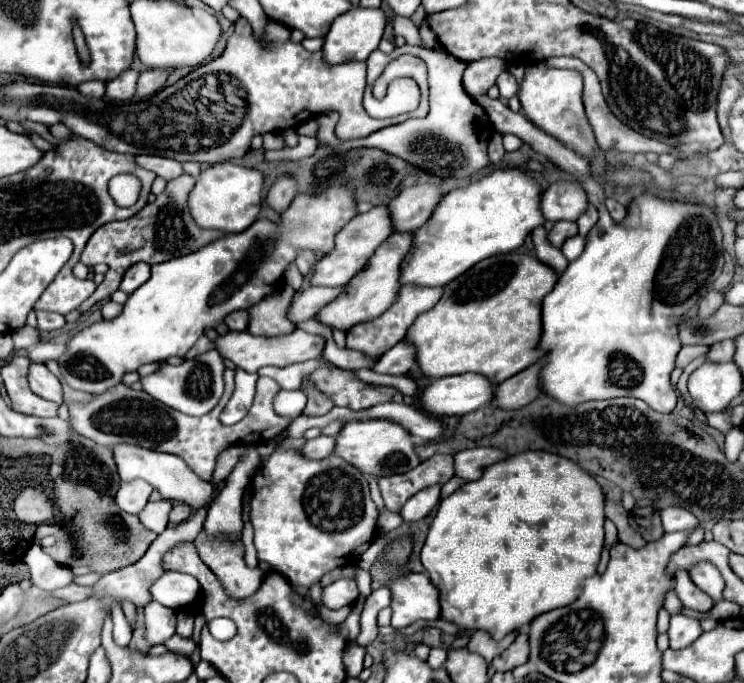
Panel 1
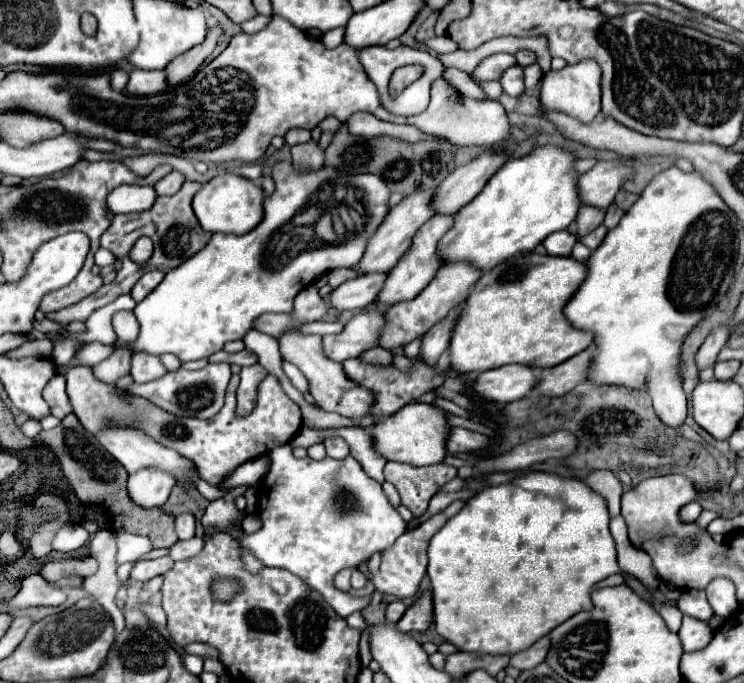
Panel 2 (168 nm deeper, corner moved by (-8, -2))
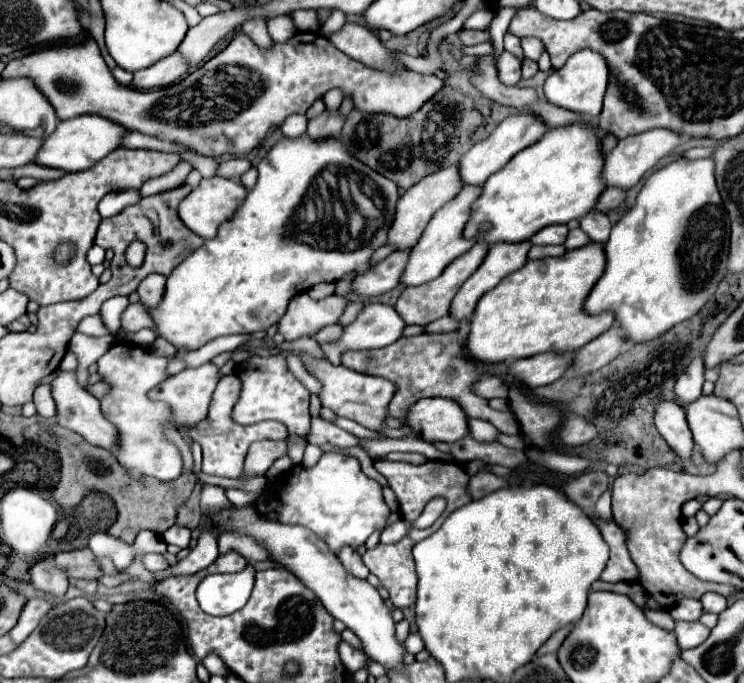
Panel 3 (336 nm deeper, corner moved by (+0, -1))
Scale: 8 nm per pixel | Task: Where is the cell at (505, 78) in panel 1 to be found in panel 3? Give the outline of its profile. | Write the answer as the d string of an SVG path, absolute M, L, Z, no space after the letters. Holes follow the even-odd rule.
M504 51L500 55L500 61L496 63L498 67L498 79L504 83L504 85L516 85L520 81L520 67L522 67L522 61L518 57L514 57L512 53Z

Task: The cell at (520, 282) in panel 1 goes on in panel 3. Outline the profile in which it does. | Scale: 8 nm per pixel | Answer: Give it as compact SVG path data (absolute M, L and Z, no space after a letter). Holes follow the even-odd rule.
M590 243L580 249L566 251L562 257L550 257L544 261L528 261L524 269L514 271L504 277L494 289L484 293L476 305L470 321L470 335L466 339L466 351L472 359L482 363L504 363L510 359L524 359L538 353L572 353L596 339L600 333L608 331L612 325L612 313L604 315L584 315L582 303L590 293L592 285L604 273L606 257L600 243Z

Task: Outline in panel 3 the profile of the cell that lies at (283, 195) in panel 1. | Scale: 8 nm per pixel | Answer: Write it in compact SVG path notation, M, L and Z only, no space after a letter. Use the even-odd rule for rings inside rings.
M324 111L316 119L308 121L308 137L314 141L332 139L332 137L336 139L340 135L342 125L344 125L344 117L340 117L338 111L332 111L332 113Z

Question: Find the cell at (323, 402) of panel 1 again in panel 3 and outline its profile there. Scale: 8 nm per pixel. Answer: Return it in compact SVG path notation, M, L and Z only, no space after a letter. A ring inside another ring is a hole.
M298 353L302 365L306 367L306 371L316 377L320 383L322 383L322 389L320 389L320 403L322 407L328 407L332 409L338 417L346 417L346 419L352 419L372 431L378 431L384 427L384 419L386 419L386 405L388 405L388 399L392 399L392 393L394 393L394 385L386 379L380 379L380 377L372 377L372 375L360 375L344 365L332 365L328 359L318 359L318 357L312 357L308 353Z

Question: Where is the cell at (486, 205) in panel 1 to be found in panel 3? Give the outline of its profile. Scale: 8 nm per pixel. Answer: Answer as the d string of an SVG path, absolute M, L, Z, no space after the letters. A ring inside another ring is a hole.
M596 123L592 129L568 125L550 129L540 141L516 153L506 167L482 185L480 197L472 203L464 237L486 245L500 241L522 243L548 225L568 223L590 213L596 197L604 191L604 185L600 185L600 169L604 165L600 153L602 135L604 131ZM484 225L490 229L482 229Z

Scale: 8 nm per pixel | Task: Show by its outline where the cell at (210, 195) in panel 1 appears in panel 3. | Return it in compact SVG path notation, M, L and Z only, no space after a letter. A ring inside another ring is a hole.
M214 175L214 177L202 179L200 185L192 189L190 195L180 203L180 219L184 221L184 225L188 225L188 229L192 229L194 233L200 233L200 237L212 239L218 227L224 221L230 221L234 217L236 209L242 205L244 199L246 199L246 187L240 185L240 181Z

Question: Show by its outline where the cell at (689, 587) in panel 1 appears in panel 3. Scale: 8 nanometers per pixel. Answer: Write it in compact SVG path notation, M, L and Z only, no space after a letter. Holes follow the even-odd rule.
M684 597L676 605L672 605L668 613L672 615L674 621L698 621L702 615L702 603L698 599Z

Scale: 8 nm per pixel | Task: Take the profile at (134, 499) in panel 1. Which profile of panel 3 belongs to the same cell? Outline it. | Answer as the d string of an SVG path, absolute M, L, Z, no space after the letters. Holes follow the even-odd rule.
M116 343L108 353L98 359L98 373L106 383L112 385L108 395L102 399L104 415L118 427L120 433L120 453L118 463L134 481L144 477L154 477L158 481L172 481L182 473L180 451L164 437L162 427L174 425L170 409L164 403L154 403L148 399L146 391L164 381L166 375L166 357L156 357L150 349L142 347L120 347L134 343Z

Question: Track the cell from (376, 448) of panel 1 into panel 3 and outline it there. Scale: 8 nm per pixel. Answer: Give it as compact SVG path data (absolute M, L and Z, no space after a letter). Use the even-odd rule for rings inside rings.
M420 399L402 419L404 425L422 435L426 443L454 443L468 433L468 419L452 399Z

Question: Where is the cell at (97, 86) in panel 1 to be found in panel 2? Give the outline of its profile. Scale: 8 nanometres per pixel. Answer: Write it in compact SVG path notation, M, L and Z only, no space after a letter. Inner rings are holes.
M120 68L112 70L112 88L122 92L126 88L126 84L128 84L128 72L126 70L120 70Z

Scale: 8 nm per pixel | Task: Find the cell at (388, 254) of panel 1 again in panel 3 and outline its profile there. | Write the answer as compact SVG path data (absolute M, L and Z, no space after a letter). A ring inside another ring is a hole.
M464 187L452 201L448 201L442 209L438 209L438 211L434 213L434 217L430 219L428 227L424 229L420 241L418 241L418 243L412 247L412 251L410 251L406 269L404 269L402 277L400 277L400 283L402 283L402 285L406 285L406 287L416 287L416 285L424 285L424 283L436 279L446 265L450 265L456 257L460 257L462 253L466 253L466 251L476 243L476 241L464 239L464 237L462 237L462 229L464 229L464 225L466 225L466 221L468 221L468 207L472 205L472 201L474 201L478 195L480 195L480 189L476 189L476 187L472 187L472 189Z

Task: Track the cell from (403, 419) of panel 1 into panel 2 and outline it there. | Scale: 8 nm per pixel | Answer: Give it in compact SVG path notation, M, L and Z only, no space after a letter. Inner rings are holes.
M452 428L450 438L448 438L448 452L458 454L458 452L480 452L490 444L490 440L478 432L466 430L466 428Z

